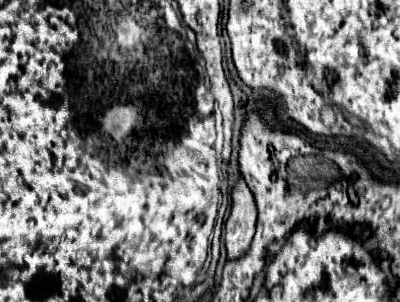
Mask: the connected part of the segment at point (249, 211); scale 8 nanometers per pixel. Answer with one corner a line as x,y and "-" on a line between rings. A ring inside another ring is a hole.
238,181
232,191
232,211
224,229
228,259
240,259
252,245
256,229
254,197
244,181

